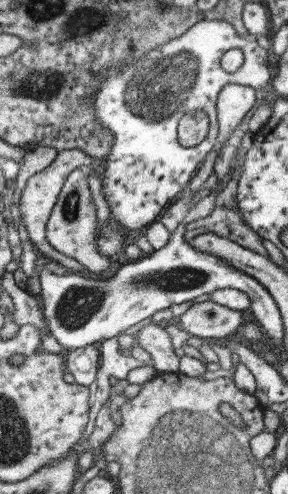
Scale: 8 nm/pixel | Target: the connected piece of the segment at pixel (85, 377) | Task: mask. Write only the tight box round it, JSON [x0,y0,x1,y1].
[64,345,99,386]

